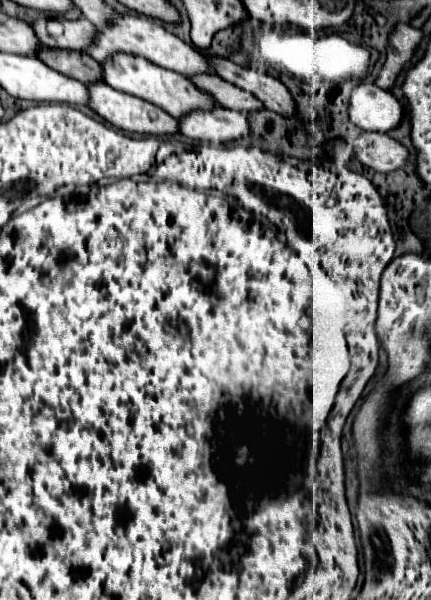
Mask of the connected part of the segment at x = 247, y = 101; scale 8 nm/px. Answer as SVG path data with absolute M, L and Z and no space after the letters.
M193 74L189 76L189 80L201 90L205 90L207 94L211 94L225 108L239 110L239 112L251 112L251 110L263 108L261 102L255 100L251 94L247 94L245 90L239 90L229 82L219 80L215 74Z

